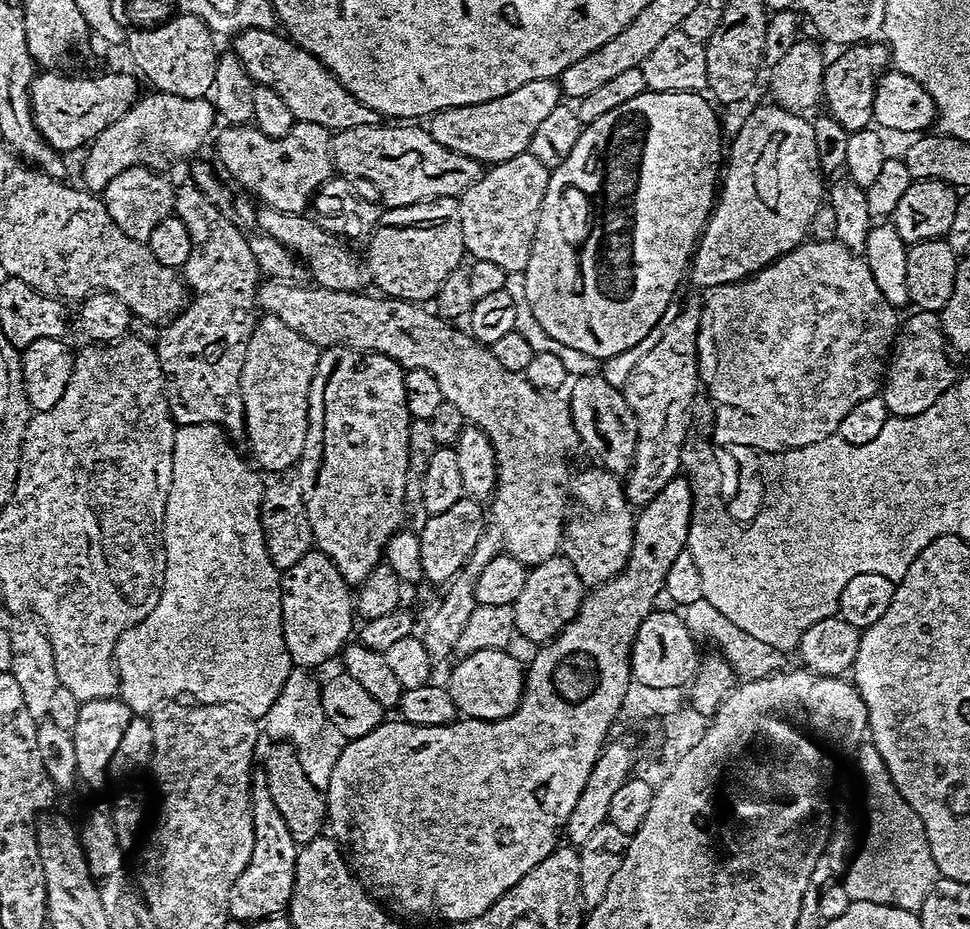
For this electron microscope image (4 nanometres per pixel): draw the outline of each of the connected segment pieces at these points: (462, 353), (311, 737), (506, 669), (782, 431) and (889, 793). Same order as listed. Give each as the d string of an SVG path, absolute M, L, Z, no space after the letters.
M265 279L258 289L258 304L267 315L277 316L282 318L282 322L286 322L286 326L290 330L298 330L298 334L302 334L302 338L306 338L310 342L317 344L321 350L325 348L353 348L355 352L377 352L383 356L389 356L394 362L400 364L400 367L407 370L410 368L417 368L424 370L426 374L430 374L434 378L434 382L438 382L439 389L442 390L445 400L448 400L454 406L458 406L458 410L462 410L465 421L471 427L481 428L488 436L494 448L496 455L496 490L492 494L490 501L490 524L496 527L495 535L498 537L498 544L507 555L513 556L518 562L525 566L533 564L541 564L546 562L551 556L557 555L560 552L560 544L564 541L564 526L566 517L569 515L568 504L570 508L570 472L568 476L568 455L571 454L575 448L578 448L580 439L576 433L576 428L572 424L572 411L568 408L567 399L561 398L556 394L549 394L541 392L540 389L530 386L528 379L519 372L511 372L506 370L503 366L498 366L498 362L494 359L494 354L485 345L479 344L477 340L467 331L461 330L459 332L455 323L442 320L436 315L435 311L426 309L416 302L409 302L407 300L393 300L385 298L380 294L371 294L372 296L360 296L359 291L355 292L335 292L329 288L322 288L319 286L311 286L307 288L307 283L301 282L299 284L287 284L281 280Z
M292 671L286 678L278 698L274 698L274 706L270 706L268 713L262 717L262 728L263 731L265 728L273 736L271 738L273 741L292 744L298 754L298 762L302 762L302 770L306 770L306 778L310 778L310 782L314 782L316 788L326 790L330 786L330 774L334 774L334 762L338 762L338 754L342 754L346 741L322 710L321 687L322 684L311 671Z
M502 648L478 650L461 657L458 664L451 665L452 673L448 676L446 687L461 717L477 722L491 722L514 714L524 696L526 668L510 653L511 651Z
M835 239L812 240L799 244L797 248L790 250L785 256L780 256L774 263L766 265L762 271L755 272L747 280L739 280L736 284L722 284L711 289L709 296L712 297L708 300L708 308L706 304L706 316L707 319L708 316L712 319L712 340L716 343L716 369L713 370L712 381L708 384L713 398L720 403L717 405L725 409L752 412L754 418L764 420L764 424L772 428L774 438L787 442L790 447L801 448L804 444L810 444L824 436L836 435L842 418L850 414L852 407L881 391L902 316L898 309L886 302L886 298L882 298L882 290L878 290L878 282L874 282L874 274L870 274L863 255L846 250L836 243Z
M861 743L854 759L857 770L864 775L864 784L857 786L848 813L837 824L835 821L827 855L844 864L842 883L852 900L889 904L919 913L926 894L930 894L938 879L926 830L918 814L898 794L875 743Z

